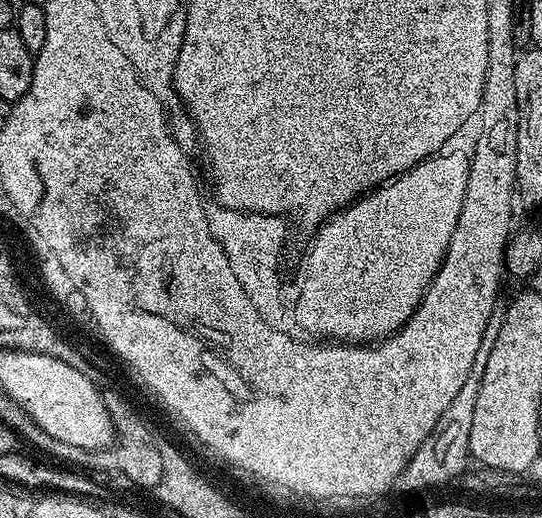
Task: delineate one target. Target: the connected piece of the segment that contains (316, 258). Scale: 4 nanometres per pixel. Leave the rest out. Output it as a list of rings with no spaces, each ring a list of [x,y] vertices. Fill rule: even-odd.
[[[434,159],[421,162],[413,166],[411,176],[403,176],[403,180],[388,180],[386,184],[370,191],[366,196],[360,196],[354,204],[345,207],[336,213],[330,220],[318,225],[315,237],[311,240],[311,249],[307,252],[307,265],[303,268],[303,277],[299,280],[299,297],[295,300],[295,316],[299,319],[301,327],[307,331],[307,336],[314,338],[318,332],[335,332],[335,342],[371,342],[378,336],[391,336],[402,329],[403,323],[419,309],[419,303],[423,301],[423,295],[427,287],[433,282],[433,278],[439,272],[443,264],[445,254],[449,250],[449,242],[453,238],[453,230],[457,230],[457,218],[461,218],[461,206],[465,202],[465,190],[467,189],[466,175],[451,176],[447,184],[431,184],[435,180]]]

